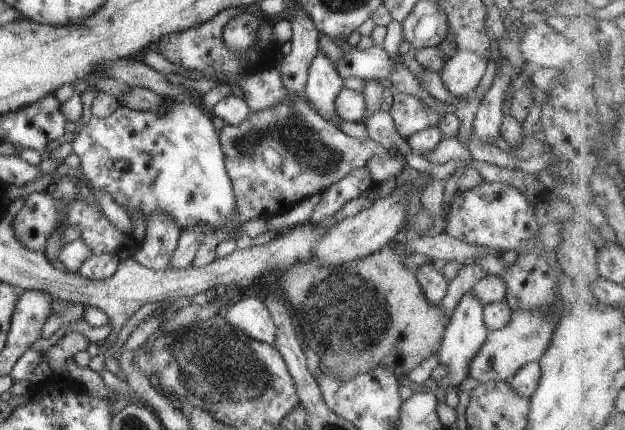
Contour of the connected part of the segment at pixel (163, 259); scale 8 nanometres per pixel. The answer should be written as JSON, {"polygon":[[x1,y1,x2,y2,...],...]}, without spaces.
{"polygon":[[152,213,147,223,144,241,132,253,142,266,154,271,170,270,170,259,176,251,183,229,166,213]]}

